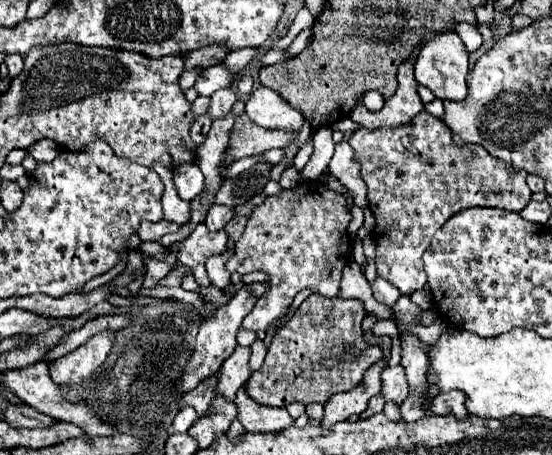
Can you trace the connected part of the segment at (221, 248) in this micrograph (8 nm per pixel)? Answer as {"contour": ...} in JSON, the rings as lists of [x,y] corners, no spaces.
{"contour":[[[198,224],[186,240],[172,244],[176,248],[178,264],[188,266],[192,270],[192,276],[196,278],[200,288],[212,286],[204,264],[210,256],[226,252],[226,240],[228,240],[228,236],[224,230],[222,232],[210,232],[206,228],[206,224]]]}

